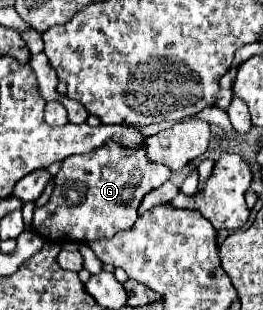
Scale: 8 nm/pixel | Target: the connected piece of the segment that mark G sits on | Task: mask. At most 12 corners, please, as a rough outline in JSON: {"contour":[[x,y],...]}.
{"contour":[[107,141],[71,155],[33,231],[87,243],[133,227],[169,167]]}

